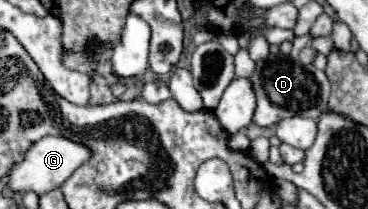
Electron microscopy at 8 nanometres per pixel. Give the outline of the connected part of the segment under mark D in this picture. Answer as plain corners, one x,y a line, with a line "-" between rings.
270,53
268,59
256,61
254,73
248,77
252,81
252,89
256,93
256,111
252,123
258,127
272,127
286,117
310,117
316,119
324,113
328,97
330,97
330,81
324,71
314,65
302,65
290,55

